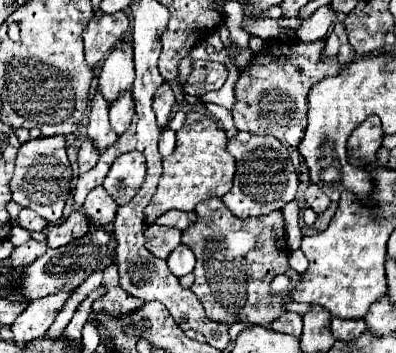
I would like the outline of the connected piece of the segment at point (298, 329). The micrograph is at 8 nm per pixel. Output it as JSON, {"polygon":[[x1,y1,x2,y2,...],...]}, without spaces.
{"polygon":[[284,313,282,319,276,319,276,321,270,323,270,329,300,337,300,333,302,333,302,317,298,313]]}

